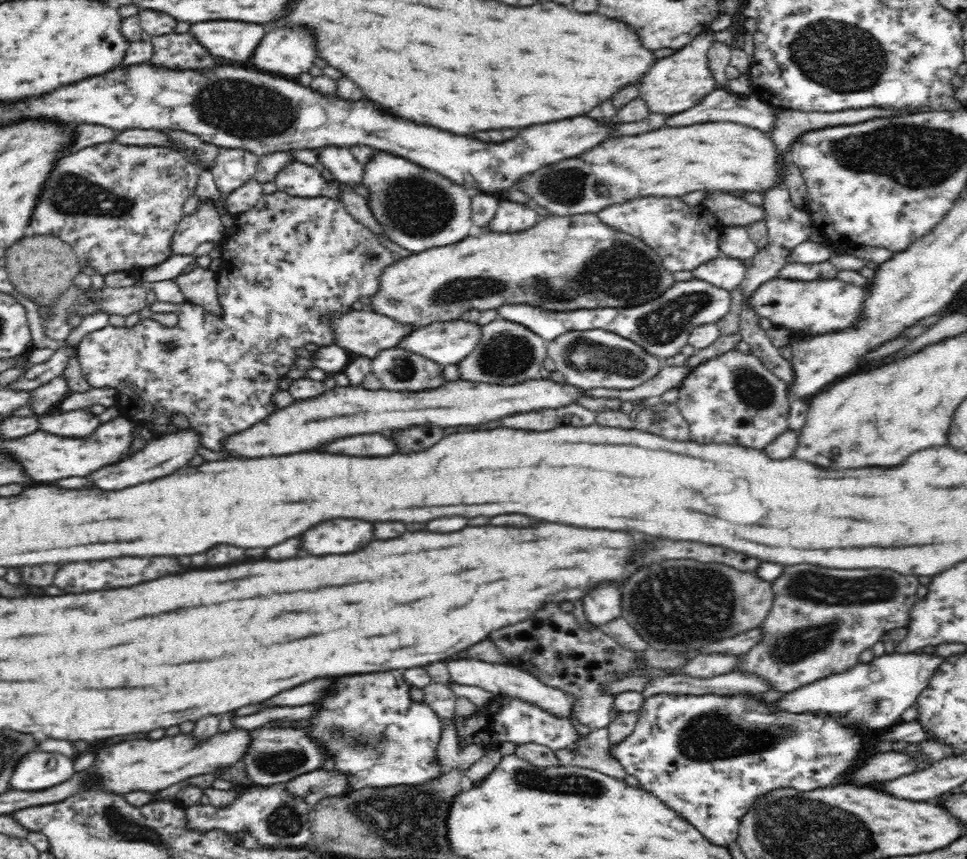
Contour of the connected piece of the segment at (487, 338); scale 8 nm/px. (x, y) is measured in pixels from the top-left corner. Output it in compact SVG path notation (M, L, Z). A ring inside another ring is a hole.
M498 318L482 327L477 347L457 367L463 380L512 386L540 377L542 362L548 356L547 343L526 326Z

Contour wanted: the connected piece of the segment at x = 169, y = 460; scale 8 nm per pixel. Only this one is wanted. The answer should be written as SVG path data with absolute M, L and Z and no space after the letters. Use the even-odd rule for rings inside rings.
M180 431L179 433L160 435L158 440L151 438L144 446L144 450L136 452L132 458L122 460L122 462L112 464L112 466L104 466L104 468L96 470L94 474L90 474L90 478L92 478L94 486L102 488L102 490L122 490L122 488L128 488L128 486L136 486L136 484L156 480L156 478L162 478L162 476L168 476L168 474L180 470L182 466L188 464L188 460L194 454L197 454L196 449L199 446L201 444L198 441L196 431Z

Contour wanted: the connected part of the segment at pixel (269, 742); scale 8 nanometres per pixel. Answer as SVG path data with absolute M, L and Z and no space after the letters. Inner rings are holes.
M260 727L250 730L250 744L242 754L239 763L246 772L246 778L256 786L272 786L286 783L297 776L328 766L328 761L318 743L304 729L283 727Z

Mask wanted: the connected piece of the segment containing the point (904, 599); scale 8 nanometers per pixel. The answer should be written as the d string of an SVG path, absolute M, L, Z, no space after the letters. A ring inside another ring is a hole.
M812 564L784 566L780 578L772 582L774 601L771 612L760 624L763 638L749 651L738 656L738 664L732 671L746 671L768 683L778 692L790 692L808 686L830 676L846 672L858 664L860 653L880 641L880 638L894 628L904 628L910 622L910 608L916 604L918 578L902 576L892 570L832 570Z

